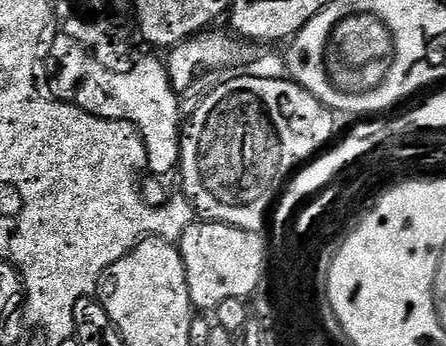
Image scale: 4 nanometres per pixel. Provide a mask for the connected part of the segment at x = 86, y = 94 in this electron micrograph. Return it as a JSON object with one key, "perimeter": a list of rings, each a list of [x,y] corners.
{"perimeter":[[[87,56],[87,64],[79,70],[85,75],[73,94],[76,107],[91,116],[127,121],[138,129],[146,148],[147,168],[152,175],[162,175],[163,168],[176,169],[180,158],[183,113],[179,106],[180,97],[168,77],[166,63],[160,57],[145,56],[131,68],[113,72],[100,66],[98,73],[95,72],[95,59]]]}

